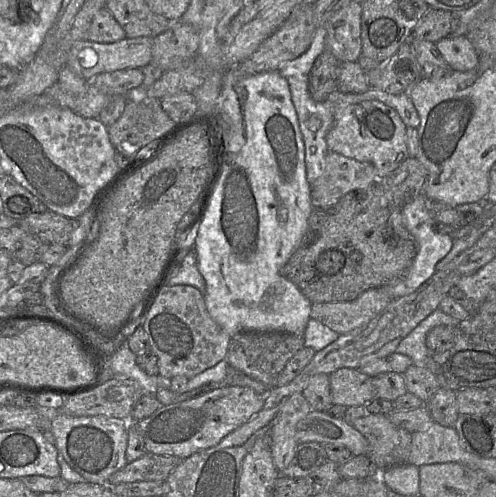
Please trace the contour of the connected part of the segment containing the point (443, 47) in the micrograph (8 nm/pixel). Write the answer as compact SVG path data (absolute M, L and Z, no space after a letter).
M465 35L443 38L436 47L454 71L467 72L478 65L478 53Z

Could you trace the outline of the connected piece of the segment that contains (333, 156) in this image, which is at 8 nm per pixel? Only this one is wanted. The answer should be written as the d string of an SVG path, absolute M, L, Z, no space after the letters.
M329 151L322 174L311 185L313 210L332 206L346 194L366 188L377 180L377 171L371 163Z

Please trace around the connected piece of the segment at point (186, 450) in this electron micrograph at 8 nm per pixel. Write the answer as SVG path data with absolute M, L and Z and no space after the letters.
M227 386L199 397L160 406L149 417L137 422L147 453L186 459L192 454L217 445L224 437L252 419L263 409L263 396L253 389Z

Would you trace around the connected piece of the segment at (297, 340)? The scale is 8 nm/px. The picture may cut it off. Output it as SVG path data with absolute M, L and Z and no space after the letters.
M244 331L232 337L225 360L230 367L261 382L269 389L277 387L275 386L277 377L283 371L287 362L303 347L305 347L303 334Z

